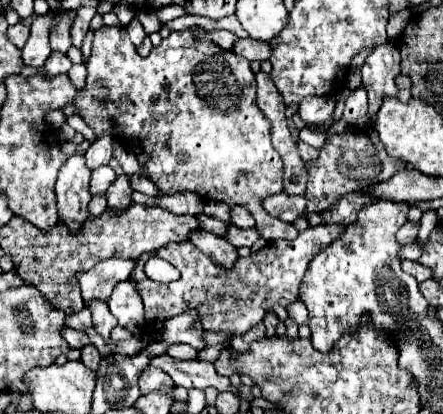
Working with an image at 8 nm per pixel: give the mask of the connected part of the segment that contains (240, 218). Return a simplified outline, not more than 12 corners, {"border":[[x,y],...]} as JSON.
{"border":[[233,205],[231,225],[239,229],[255,227],[255,219],[245,207]]}

